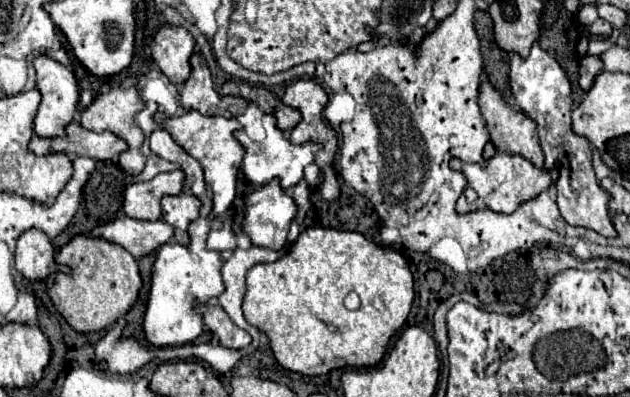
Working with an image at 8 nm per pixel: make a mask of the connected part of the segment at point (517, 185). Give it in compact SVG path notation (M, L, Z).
M496 153L492 159L488 159L484 163L464 163L464 161L452 159L450 167L454 171L464 173L468 187L472 187L478 193L478 199L474 203L468 203L466 197L462 197L462 201L456 207L456 213L462 213L462 215L470 213L470 211L478 211L478 209L490 209L496 213L514 213L524 201L536 199L542 191L546 191L552 183L555 183L554 179L556 178L557 181L559 176L557 168L552 170L538 169L530 161L526 161L524 157L506 155L506 153Z

